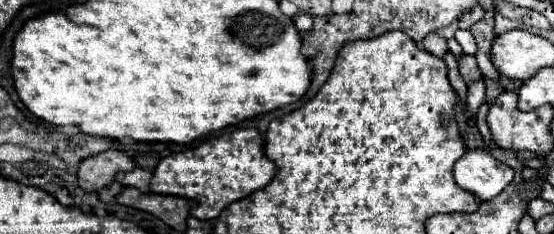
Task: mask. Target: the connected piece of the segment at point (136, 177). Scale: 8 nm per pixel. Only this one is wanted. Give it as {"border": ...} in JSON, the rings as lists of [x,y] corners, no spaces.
{"border":[[[134,167],[132,171],[126,171],[126,173],[118,173],[116,175],[116,181],[122,185],[122,187],[136,187],[140,189],[142,193],[148,193],[148,183],[152,179],[152,173],[146,171],[146,169],[140,169],[140,167]]]}

